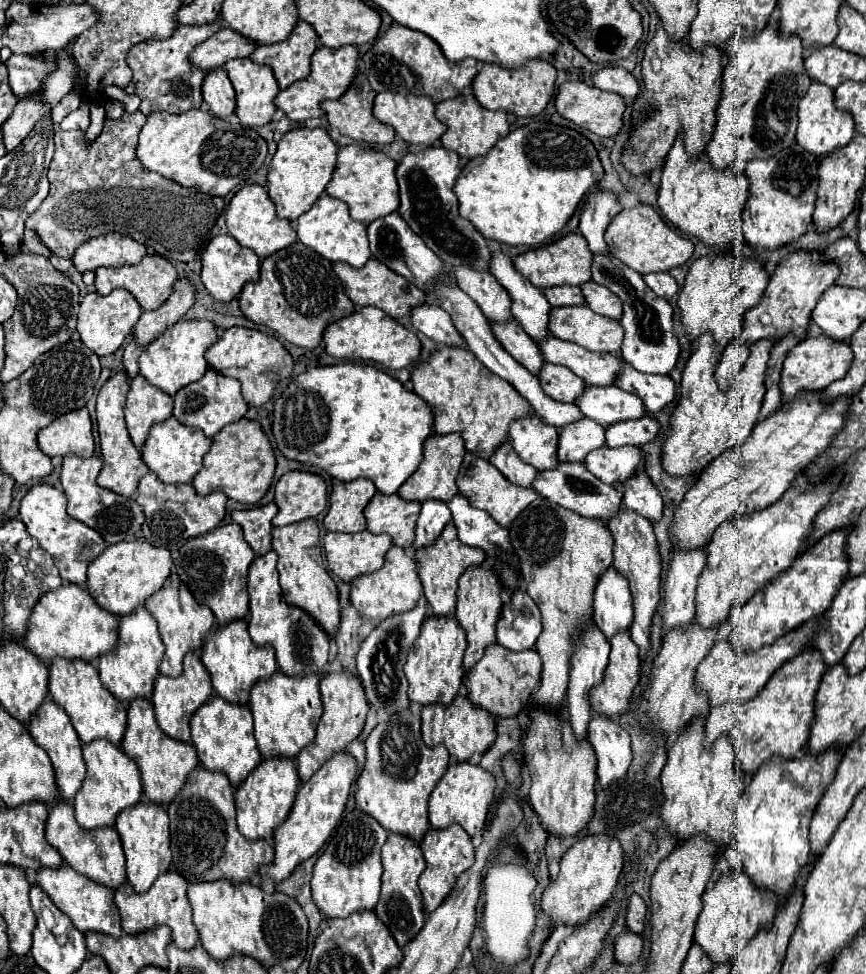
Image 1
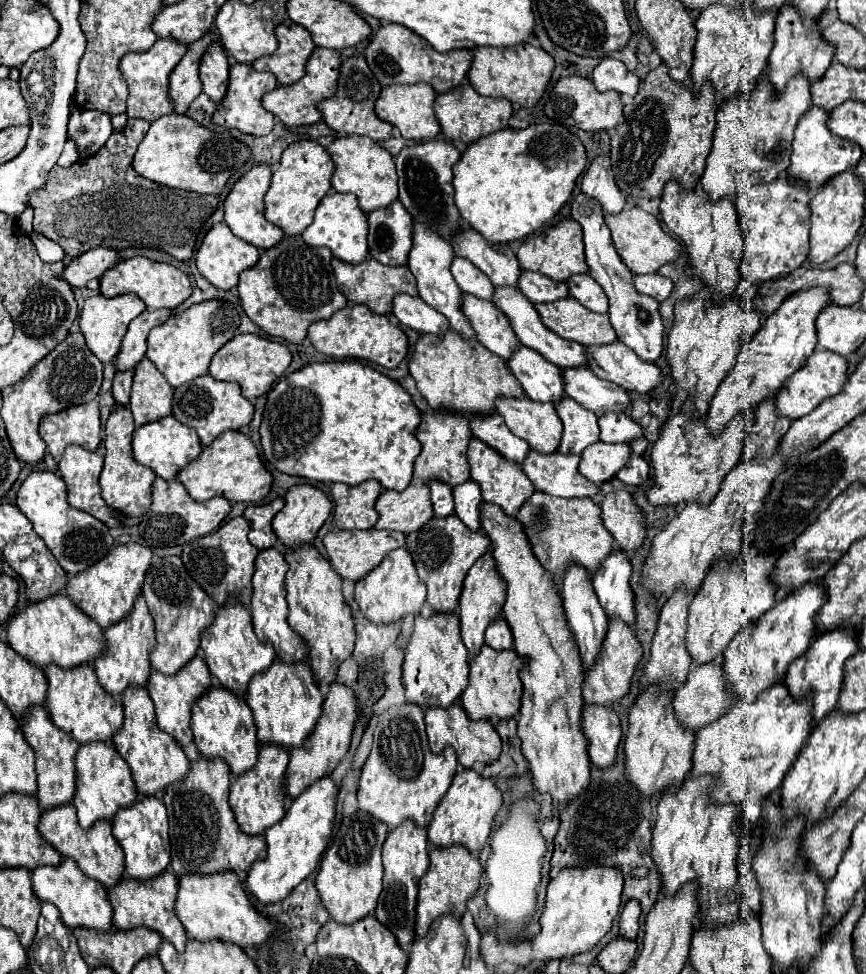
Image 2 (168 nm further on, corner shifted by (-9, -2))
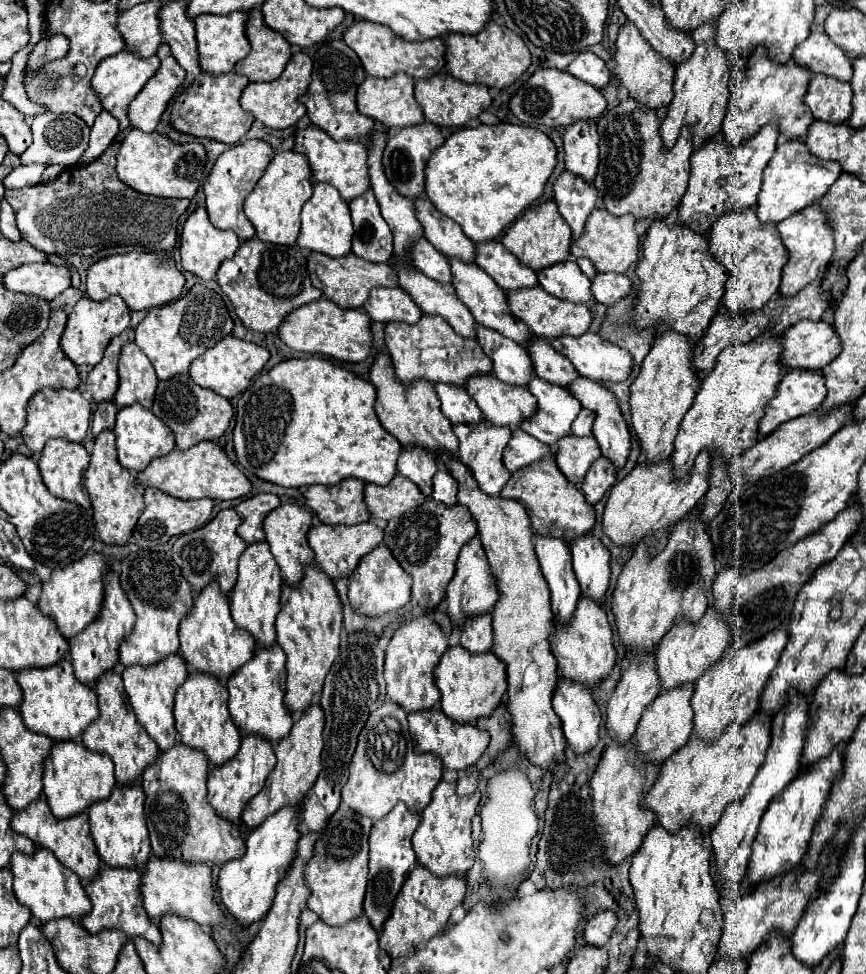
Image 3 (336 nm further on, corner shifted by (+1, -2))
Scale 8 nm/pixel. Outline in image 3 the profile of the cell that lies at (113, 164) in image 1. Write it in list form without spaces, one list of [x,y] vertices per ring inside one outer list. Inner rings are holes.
[[[119,143],[111,145],[99,159],[89,165],[67,167],[55,181],[45,185],[33,185],[25,189],[5,189],[5,199],[15,211],[15,223],[25,241],[43,253],[57,253],[61,257],[79,255],[89,257],[97,251],[115,245],[139,245],[149,251],[171,251],[177,239],[177,219],[189,207],[189,199],[161,199],[135,193],[125,187],[115,175],[115,155]]]

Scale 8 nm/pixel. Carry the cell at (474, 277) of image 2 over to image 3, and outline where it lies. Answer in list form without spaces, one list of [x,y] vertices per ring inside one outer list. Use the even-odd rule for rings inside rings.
[[[419,237],[417,243],[413,243],[411,259],[413,259],[413,265],[425,275],[429,275],[431,279],[441,283],[451,283],[451,269],[449,269],[447,257],[437,249],[433,249],[433,245],[427,239]]]

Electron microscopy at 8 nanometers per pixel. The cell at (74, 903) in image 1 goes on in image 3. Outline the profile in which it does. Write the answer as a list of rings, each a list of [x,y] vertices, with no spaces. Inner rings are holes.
[[[39,847],[33,855],[17,851],[9,867],[13,873],[13,893],[17,901],[21,901],[21,905],[25,905],[31,911],[35,921],[47,923],[51,919],[61,919],[61,917],[79,921],[79,917],[89,913],[91,901],[83,891],[81,879],[73,871],[63,867],[49,849]]]

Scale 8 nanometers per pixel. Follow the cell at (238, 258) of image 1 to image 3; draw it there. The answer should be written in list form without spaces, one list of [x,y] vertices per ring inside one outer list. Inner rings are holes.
[[[197,207],[185,221],[183,225],[183,233],[181,233],[181,247],[179,247],[179,253],[181,256],[181,265],[185,271],[201,277],[203,281],[209,281],[215,277],[219,265],[223,259],[229,259],[233,257],[233,253],[237,251],[239,247],[239,239],[233,231],[221,231],[221,229],[215,229],[211,225],[211,221],[207,219],[207,211],[205,207]]]

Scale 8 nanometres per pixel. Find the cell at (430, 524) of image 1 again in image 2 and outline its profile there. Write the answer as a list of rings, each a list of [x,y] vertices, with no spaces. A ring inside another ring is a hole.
[[[431,481],[429,489],[431,489],[431,503],[433,503],[435,517],[449,517],[449,515],[453,515],[455,505],[453,505],[451,487],[441,483],[441,481]]]

